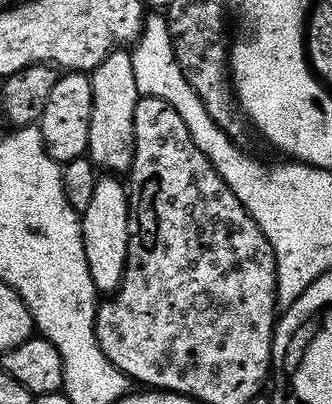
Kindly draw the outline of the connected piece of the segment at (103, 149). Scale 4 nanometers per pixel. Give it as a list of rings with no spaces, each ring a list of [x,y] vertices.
[[[117,49],[106,56],[90,73],[92,108],[87,158],[104,173],[127,173],[134,161],[134,109],[142,96],[134,85],[134,65],[127,50]]]

